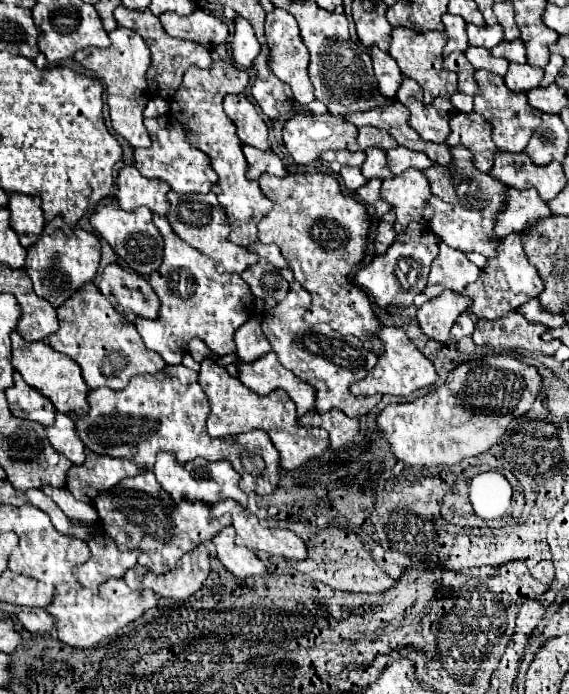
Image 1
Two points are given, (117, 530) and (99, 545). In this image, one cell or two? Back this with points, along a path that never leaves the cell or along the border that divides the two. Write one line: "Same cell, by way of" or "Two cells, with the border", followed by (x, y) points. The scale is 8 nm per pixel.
Two cells, with the border (100, 527), (103, 528), (104, 532), (107, 532), (108, 536), (112, 538), (112, 540), (116, 543), (118, 550), (140, 550), (138, 563)

